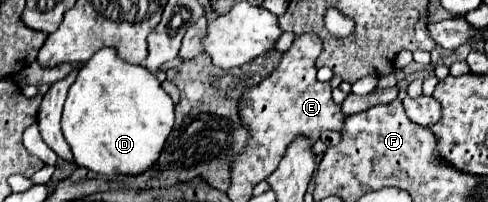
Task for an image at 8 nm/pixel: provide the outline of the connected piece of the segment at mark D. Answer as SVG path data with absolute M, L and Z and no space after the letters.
M100 48L78 72L76 82L68 90L68 98L62 112L62 134L70 144L74 154L74 162L84 166L96 174L140 174L140 170L148 170L174 126L174 104L172 98L164 92L154 74L150 74L144 66L128 64L118 56L114 48Z

